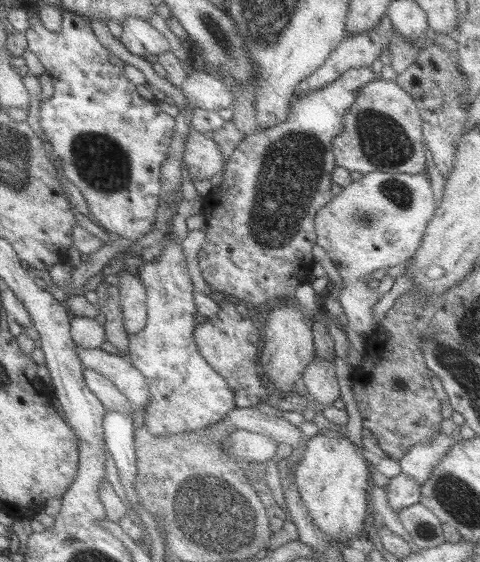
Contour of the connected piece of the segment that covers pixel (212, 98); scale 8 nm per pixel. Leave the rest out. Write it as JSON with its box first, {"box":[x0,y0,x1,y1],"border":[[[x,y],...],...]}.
{"box":[179,70,232,112],"border":[[[189,70],[179,89],[185,101],[198,109],[217,112],[231,107],[232,94],[229,86],[222,79],[204,71]]]}

